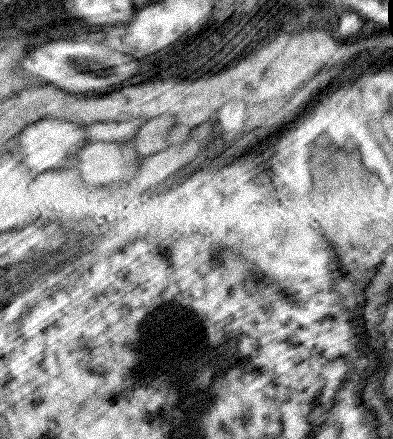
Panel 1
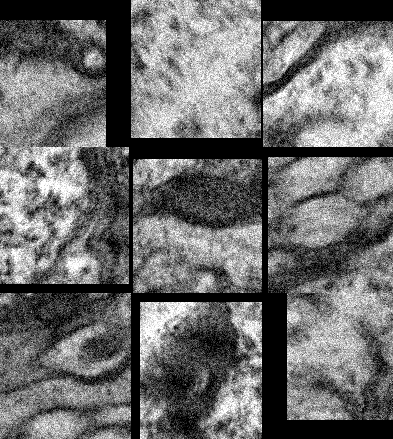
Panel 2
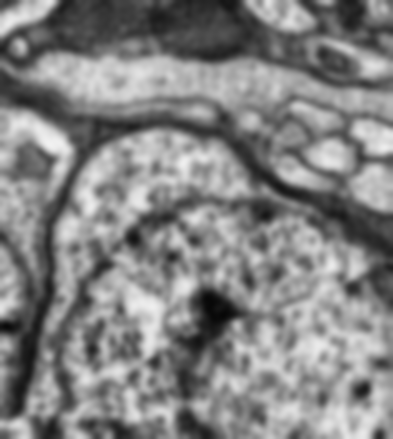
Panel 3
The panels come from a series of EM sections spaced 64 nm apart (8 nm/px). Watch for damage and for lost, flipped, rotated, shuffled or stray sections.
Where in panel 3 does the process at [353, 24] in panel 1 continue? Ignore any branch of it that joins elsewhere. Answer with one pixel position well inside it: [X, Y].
[17, 49]

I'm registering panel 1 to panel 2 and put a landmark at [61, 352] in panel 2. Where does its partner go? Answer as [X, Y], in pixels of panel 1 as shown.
[36, 62]

